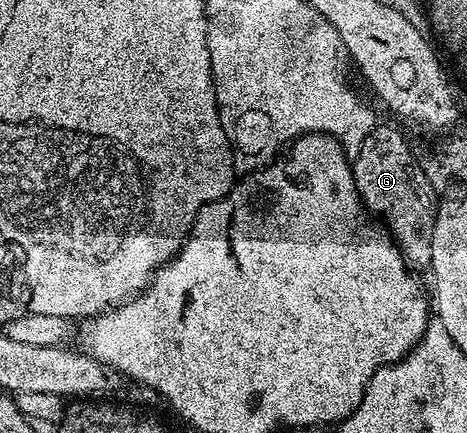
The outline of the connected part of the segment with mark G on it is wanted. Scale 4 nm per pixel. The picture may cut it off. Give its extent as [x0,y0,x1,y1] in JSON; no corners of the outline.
[351,124,438,267]

